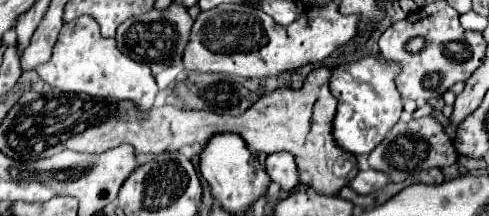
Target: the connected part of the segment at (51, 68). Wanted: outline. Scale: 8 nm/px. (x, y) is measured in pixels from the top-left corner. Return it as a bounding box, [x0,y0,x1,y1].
[36,17,158,111]

